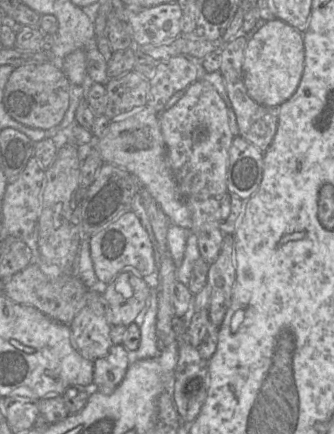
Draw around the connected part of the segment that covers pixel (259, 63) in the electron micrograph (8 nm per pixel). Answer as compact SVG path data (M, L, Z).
M280 19L266 21L244 51L243 79L249 96L263 106L280 106L297 90L304 71L303 33Z

